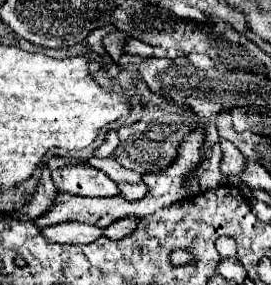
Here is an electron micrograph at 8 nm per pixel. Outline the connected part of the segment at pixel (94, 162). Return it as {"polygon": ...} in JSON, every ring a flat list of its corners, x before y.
{"polygon":[[92,157,90,165,100,169,100,171,104,171,114,181,128,181,128,183,140,183,142,181,138,173,124,169,116,159,98,159,98,157]]}

